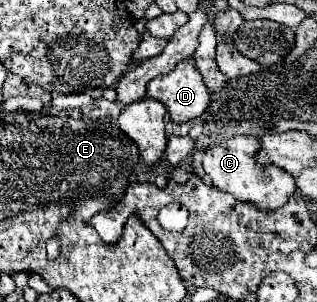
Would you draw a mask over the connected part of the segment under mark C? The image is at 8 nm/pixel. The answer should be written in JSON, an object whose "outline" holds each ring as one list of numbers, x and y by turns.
{"outline":[[242,135,232,137,228,141,218,143,212,149,208,149,204,153,202,165,204,165,204,171,208,173,208,177,212,179,212,185,216,189,230,193,238,201,254,203,256,209,262,209,268,213,268,211,274,211,274,209,286,205,288,197,292,197,296,193,296,183,286,171,282,171,274,165,260,167,254,161,254,155,258,149,260,149,260,141,254,137,242,137]]}

